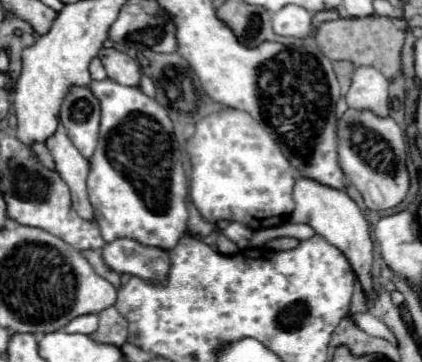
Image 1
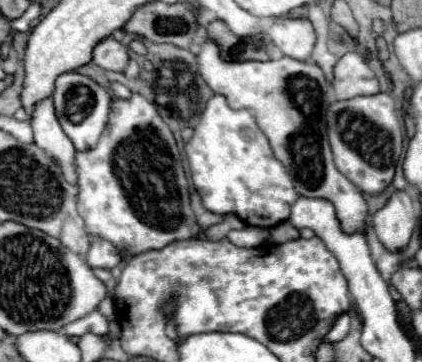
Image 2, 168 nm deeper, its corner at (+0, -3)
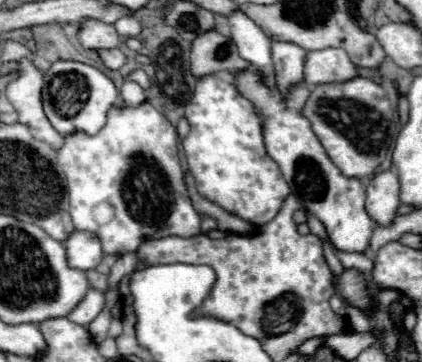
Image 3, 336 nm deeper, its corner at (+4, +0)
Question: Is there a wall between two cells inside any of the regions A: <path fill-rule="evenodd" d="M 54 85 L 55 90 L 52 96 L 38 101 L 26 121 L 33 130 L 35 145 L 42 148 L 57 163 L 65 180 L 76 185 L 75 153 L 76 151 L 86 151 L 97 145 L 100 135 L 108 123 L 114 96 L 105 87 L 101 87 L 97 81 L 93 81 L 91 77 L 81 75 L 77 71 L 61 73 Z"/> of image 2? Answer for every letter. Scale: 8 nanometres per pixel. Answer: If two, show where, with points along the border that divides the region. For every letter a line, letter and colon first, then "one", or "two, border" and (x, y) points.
A: two, border (52, 96), (56, 119), (76, 150)

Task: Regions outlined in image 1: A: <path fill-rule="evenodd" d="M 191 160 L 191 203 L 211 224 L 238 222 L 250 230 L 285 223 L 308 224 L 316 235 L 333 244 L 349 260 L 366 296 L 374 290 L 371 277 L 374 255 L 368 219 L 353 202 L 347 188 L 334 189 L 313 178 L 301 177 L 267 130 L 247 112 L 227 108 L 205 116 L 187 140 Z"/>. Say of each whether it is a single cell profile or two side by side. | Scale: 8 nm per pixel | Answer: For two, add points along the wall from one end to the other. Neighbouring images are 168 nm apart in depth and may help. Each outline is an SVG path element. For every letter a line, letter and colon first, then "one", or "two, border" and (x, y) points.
A: two, border (297, 174), (291, 190), (294, 205), (287, 218), (288, 220)

